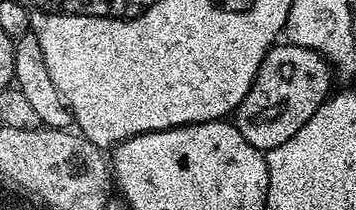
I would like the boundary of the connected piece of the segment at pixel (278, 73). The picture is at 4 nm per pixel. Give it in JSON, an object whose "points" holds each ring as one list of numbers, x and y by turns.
{"points":[[279,42,268,48,257,78,249,86,249,94,245,94,233,113,233,123,241,138,264,154,273,146,281,146,281,142,289,142,332,95,331,72,332,65,321,54,305,50,305,46]]}

